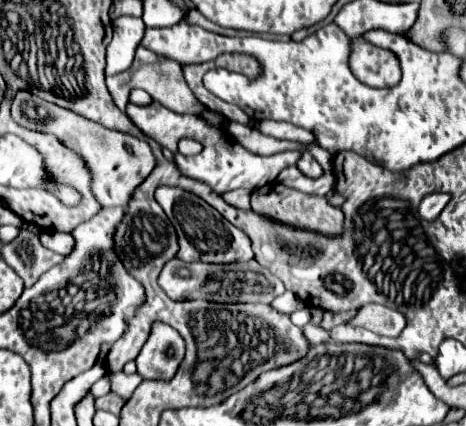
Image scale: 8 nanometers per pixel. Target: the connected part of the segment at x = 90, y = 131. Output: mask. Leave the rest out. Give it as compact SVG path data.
M42 101L40 107L46 109L46 119L22 117L22 125L34 131L56 135L64 147L68 147L70 151L78 153L84 159L92 175L92 195L102 209L104 207L126 207L134 187L138 187L154 169L154 157L152 157L152 151L148 149L148 143L134 135L108 129L70 109L62 109L46 101Z

